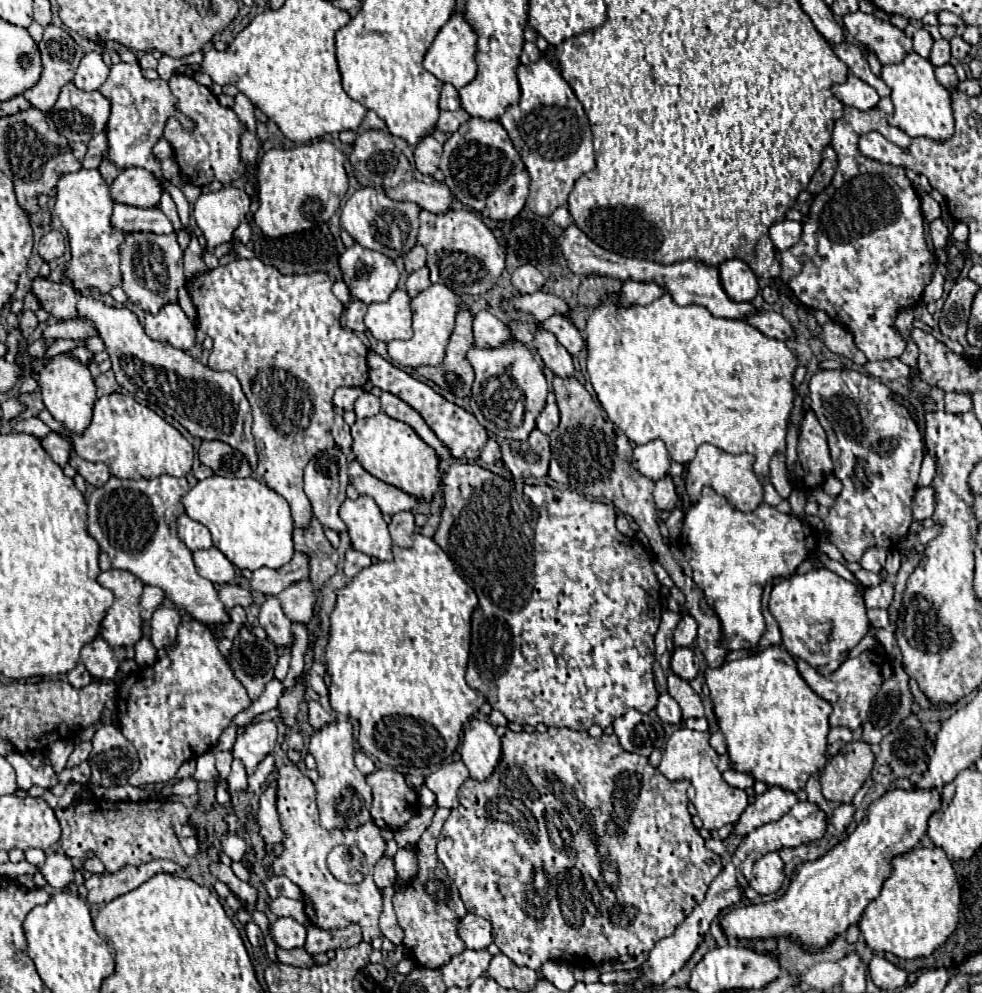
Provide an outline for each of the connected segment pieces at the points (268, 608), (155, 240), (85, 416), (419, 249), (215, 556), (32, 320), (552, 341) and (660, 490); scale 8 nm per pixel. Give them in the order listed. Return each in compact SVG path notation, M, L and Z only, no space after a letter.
M265 596L259 610L259 626L265 628L269 638L279 646L291 646L291 620L283 614L277 596Z
M127 232L121 254L121 288L127 298L145 312L159 312L167 300L177 300L177 288L185 284L183 274L183 250L177 244L177 232L153 234L153 232Z
M57 354L39 372L39 388L43 394L43 402L55 420L63 422L71 432L81 434L83 428L87 428L87 424L91 422L91 412L97 396L95 396L93 376L85 364L81 364L69 354Z
M417 244L417 246L411 248L411 252L405 254L405 270L411 274L411 272L423 268L425 266L425 260L427 260L427 254L423 252L423 246Z
M209 548L209 550L199 550L193 552L193 560L197 566L197 572L215 582L215 584L227 584L235 578L237 568L227 560L227 556L219 548Z
M23 310L21 312L21 316L19 316L19 328L21 328L21 334L23 334L23 338L29 338L33 332L35 332L35 328L37 328L37 318L35 318L35 312L31 312L31 310Z
M543 324L535 326L533 344L545 366L557 376L573 376L573 358L571 354L557 342L555 334L543 328Z
M661 478L655 482L655 492L653 492L653 498L655 498L655 506L657 510L667 510L671 512L677 504L677 492L675 492L675 486L671 482L671 478Z

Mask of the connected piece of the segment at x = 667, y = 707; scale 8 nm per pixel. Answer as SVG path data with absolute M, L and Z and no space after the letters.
M661 694L659 696L655 712L667 724L675 724L675 726L681 724L681 708L679 708L679 704L669 694Z

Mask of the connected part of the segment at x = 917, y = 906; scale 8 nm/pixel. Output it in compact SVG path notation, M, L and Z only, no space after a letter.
M913 848L891 860L891 874L881 894L865 908L859 930L873 952L891 952L897 958L929 956L957 928L961 890L955 868L941 848Z

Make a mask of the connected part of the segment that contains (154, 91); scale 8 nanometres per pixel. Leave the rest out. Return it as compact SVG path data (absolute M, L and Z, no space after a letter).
M119 62L111 66L109 78L105 80L105 84L99 88L99 92L111 102L111 116L107 120L105 126L105 134L107 134L107 152L105 158L109 158L117 168L145 168L149 170L157 180L161 178L173 178L175 174L179 174L179 166L175 164L173 158L167 160L157 160L153 156L153 146L161 140L163 136L163 128L165 122L175 116L187 131L194 128L193 121L187 118L181 112L177 112L177 100L167 84L167 80L163 78L155 78L155 80L147 80L141 74L139 64L127 64L127 62Z

